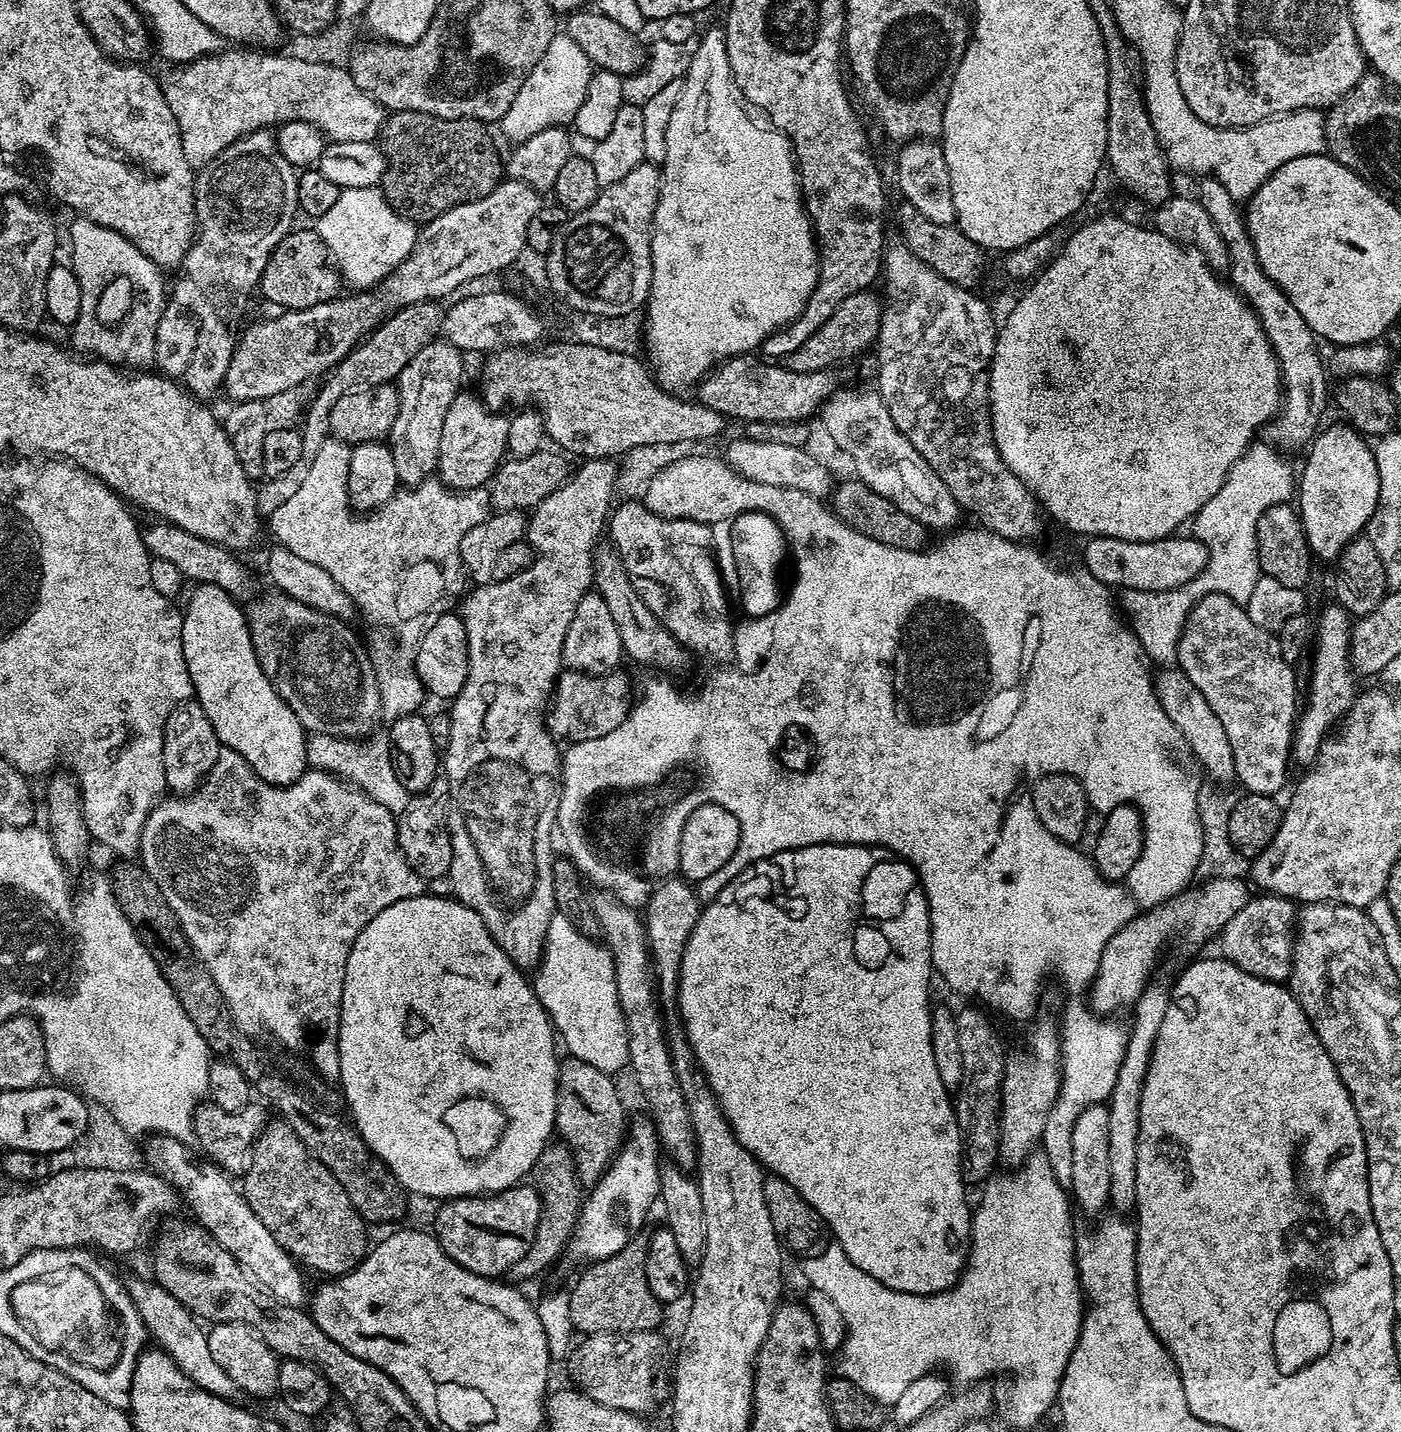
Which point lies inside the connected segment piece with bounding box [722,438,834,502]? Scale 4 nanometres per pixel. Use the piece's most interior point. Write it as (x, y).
(791, 467)

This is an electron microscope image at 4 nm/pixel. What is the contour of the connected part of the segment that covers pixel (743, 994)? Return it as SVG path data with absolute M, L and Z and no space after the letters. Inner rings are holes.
M815 844L815 845L814 845L814 846L806 846L806 847L805 847L805 848L793 848L793 849L791 849L791 850L789 850L789 851L787 851L787 852L776 852L776 853L774 853L774 854L773 854L773 856L767 856L767 857L766 857L766 859L765 859L765 860L758 860L758 861L756 861L756 863L754 863L754 864L750 864L750 865L748 865L748 867L747 867L747 868L745 868L745 869L744 869L744 871L743 871L743 872L741 872L741 873L740 873L740 875L739 875L739 876L737 876L737 877L735 877L735 878L733 878L733 879L732 879L732 881L730 881L730 883L728 883L728 885L726 885L726 886L725 886L725 887L724 887L724 889L723 889L723 890L722 890L722 891L720 891L720 893L719 893L719 894L718 894L718 895L717 895L717 896L716 896L716 897L714 897L714 899L712 899L712 900L710 900L710 901L707 901L707 903L705 903L705 904L704 904L704 905L703 905L703 908L702 908L702 911L701 911L701 914L700 914L700 917L698 917L698 919L697 919L697 920L696 920L696 925L695 925L695 926L694 926L694 930L693 930L693 931L692 931L692 933L691 933L691 934L690 934L690 938L689 938L689 939L688 939L688 941L687 941L687 942L686 942L686 946L685 946L685 947L684 947L684 953L683 953L683 954L682 954L682 962L681 962L681 963L680 963L680 979L679 979L679 981L678 981L678 1005L679 1005L679 1004L680 1004L680 1016L681 1016L681 1018L682 1018L682 1019L684 1019L684 1025L682 1025L682 1028L683 1028L683 1031L684 1031L684 1032L685 1032L685 1033L686 1033L686 1035L687 1035L687 1038L688 1038L688 1045L690 1045L690 1046L691 1046L691 1047L692 1047L692 1054L693 1054L693 1057L694 1057L694 1060L695 1060L695 1063L696 1063L696 1064L697 1064L697 1065L698 1065L698 1067L699 1067L699 1069L700 1069L700 1071L701 1071L701 1072L703 1072L703 1074L704 1074L704 1078L705 1078L705 1080L707 1080L707 1081L708 1081L708 1085L710 1085L710 1086L711 1086L711 1088L712 1088L712 1092L713 1092L713 1093L714 1093L714 1094L715 1094L715 1095L716 1095L716 1101L717 1101L717 1102L719 1102L719 1103L720 1103L720 1109L722 1109L722 1111L723 1111L723 1112L724 1112L724 1116L725 1116L725 1118L726 1118L726 1119L728 1119L728 1125L730 1125L730 1126L731 1126L731 1128L732 1128L732 1129L733 1129L733 1130L734 1130L734 1134L735 1134L735 1135L736 1135L736 1137L737 1137L737 1138L738 1138L738 1142L739 1142L739 1143L740 1143L740 1145L742 1145L742 1147L743 1147L743 1148L744 1148L744 1149L746 1149L746 1150L747 1150L747 1152L751 1152L751 1153L752 1153L752 1155L753 1155L753 1156L755 1156L755 1157L756 1157L756 1159L757 1159L757 1160L759 1160L759 1161L760 1161L760 1163L761 1163L761 1165L763 1165L763 1167L764 1167L764 1168L765 1168L765 1169L767 1169L767 1171L768 1171L768 1172L769 1172L769 1173L771 1173L771 1175L773 1175L773 1176L781 1176L781 1178L782 1178L782 1179L783 1179L783 1180L785 1180L785 1181L786 1181L786 1182L790 1182L790 1186L794 1186L794 1187L795 1187L795 1188L796 1188L796 1189L798 1189L798 1190L799 1190L799 1192L800 1192L800 1195L801 1195L801 1196L803 1196L803 1198L804 1198L804 1201L806 1201L806 1203L808 1203L808 1201L809 1201L809 1200L812 1200L812 1202L811 1202L811 1204L810 1204L810 1205L809 1205L809 1206L811 1206L811 1207L812 1207L812 1208L813 1208L813 1210L814 1210L814 1211L816 1211L816 1213L817 1213L817 1214L819 1214L819 1215L820 1215L820 1214L821 1214L821 1212L824 1212L824 1214L823 1214L823 1216L822 1216L822 1217L821 1217L821 1218L820 1218L820 1219L821 1219L821 1220L823 1220L823 1218L824 1218L824 1217L825 1217L825 1216L828 1216L828 1218L827 1218L827 1219L826 1219L826 1220L825 1220L825 1221L823 1221L823 1222L824 1222L824 1227L825 1227L825 1229L827 1229L827 1231L828 1231L828 1232L829 1232L829 1233L830 1233L830 1232L831 1232L831 1230L833 1230L833 1228L840 1228L840 1232L833 1232L833 1233L832 1233L832 1234L830 1234L830 1236L831 1236L831 1239L832 1239L832 1240L833 1240L833 1241L836 1241L836 1242L839 1242L839 1244L840 1244L840 1245L841 1245L841 1246L842 1246L842 1250L843 1250L843 1251L844 1251L844 1253L845 1253L845 1254L846 1254L846 1258L850 1258L850 1262L854 1262L854 1266L858 1266L858 1270L862 1270L862 1271L863 1271L863 1272L865 1272L865 1273L866 1273L866 1274L870 1274L870 1275L871 1275L871 1276L873 1276L873 1278L875 1278L875 1279L876 1279L876 1280L877 1280L877 1281L878 1281L878 1282L882 1282L882 1283L883 1283L883 1284L885 1284L885 1285L886 1285L886 1286L888 1286L888 1287L890 1287L890 1288L893 1288L893 1289L894 1289L894 1290L898 1290L898 1291L899 1291L899 1292L905 1292L905 1293L906 1293L906 1294L918 1294L918 1295L919 1295L919 1296L929 1296L929 1295L930 1295L930 1294L934 1294L934 1293L935 1293L935 1292L945 1292L945 1291L946 1291L946 1289L947 1289L947 1288L953 1288L953 1287L954 1287L954 1286L955 1286L955 1284L956 1284L956 1281L957 1281L957 1280L959 1280L959 1278L960 1278L960 1273L961 1273L961 1272L963 1272L963 1271L964 1271L964 1266L965 1266L965 1263L966 1263L966 1261L967 1261L967 1258L968 1258L968 1245L969 1245L969 1244L971 1244L971 1243L972 1243L972 1213L973 1213L973 1209L972 1209L972 1208L971 1208L971 1207L970 1207L970 1204L969 1204L969 1208L968 1208L968 1200L967 1200L967 1198L966 1198L966 1197L964 1197L964 1191L966 1191L966 1185L965 1185L965 1183L964 1183L964 1181L963 1181L963 1180L961 1180L961 1179L960 1179L960 1131L959 1131L959 1130L958 1130L958 1126L957 1126L957 1125L956 1125L956 1110L955 1110L955 1107L954 1107L954 1100L953 1100L953 1097L952 1097L952 1096L951 1096L951 1095L950 1095L950 1091L948 1091L948 1089L947 1089L947 1088L946 1088L946 1086L944 1086L944 1085L943 1085L943 1084L942 1084L942 1080L941 1080L941 1078L940 1078L940 1077L939 1077L939 1070L938 1070L938 1067L937 1067L937 1063L936 1063L936 1061L935 1061L935 1058L934 1058L934 1048L933 1048L933 1046L931 1046L931 1022L932 1022L932 1011L933 1011L933 1009L934 1009L934 1001L933 1001L933 1002L932 1002L932 980L933 980L933 981L934 981L934 969L933 969L933 967L932 967L932 923L931 923L931 922L930 922L930 914L929 914L929 913L928 913L928 900L927 900L927 899L926 899L926 897L924 897L924 887L923 887L923 886L921 886L921 884L920 884L920 878L919 878L919 876L917 876L917 875L916 875L916 870L915 870L915 867L913 867L913 865L911 865L911 864L909 864L909 863L908 863L908 861L907 861L907 860L905 860L905 859L903 859L903 858L901 858L901 857L899 857L899 856L897 856L897 855L895 855L895 854L893 854L893 853L891 853L891 852L889 852L889 851L888 851L888 849L886 849L886 848L877 848L877 847L875 847L875 846L869 846L869 845L867 845L867 844Z

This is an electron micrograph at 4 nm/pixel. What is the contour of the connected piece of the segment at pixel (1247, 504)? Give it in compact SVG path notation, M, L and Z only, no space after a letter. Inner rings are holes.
M1253 442L1248 445L1248 449L1240 455L1238 462L1234 462L1234 466L1228 471L1230 478L1230 530L1220 530L1218 536L1212 536L1212 538L1216 538L1216 542L1214 542L1214 546L1208 547L1208 564L1204 567L1204 573L1196 576L1190 582L1186 582L1182 587L1176 588L1173 592L1163 593L1162 600L1166 606L1161 606L1157 612L1144 612L1144 608L1152 608L1152 604L1148 604L1148 596L1136 596L1136 604L1132 604L1132 590L1126 588L1119 593L1118 604L1130 625L1130 631L1136 641L1140 643L1143 655L1153 665L1156 663L1160 664L1156 666L1168 666L1177 659L1184 634L1184 621L1188 619L1188 613L1191 612L1194 605L1202 598L1206 598L1210 594L1222 594L1229 596L1236 604L1247 605L1250 593L1254 591L1254 582L1258 582L1262 575L1258 546L1256 545L1258 518L1262 518L1262 514L1266 514L1266 510L1270 510L1275 504L1289 503L1293 499L1294 489L1298 484L1297 477L1294 474L1292 477L1292 464L1288 460L1291 459L1285 453L1273 448L1267 442ZM1246 548L1248 548L1248 556L1252 556L1252 578L1246 578Z

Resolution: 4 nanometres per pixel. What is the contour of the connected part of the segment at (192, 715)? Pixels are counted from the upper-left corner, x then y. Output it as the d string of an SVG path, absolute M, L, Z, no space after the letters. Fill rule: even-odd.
M189 698L179 704L168 715L164 727L164 783L169 789L173 788L176 794L191 794L204 783L204 777L218 762L221 750L220 739L210 722L206 718L206 710L195 698Z

